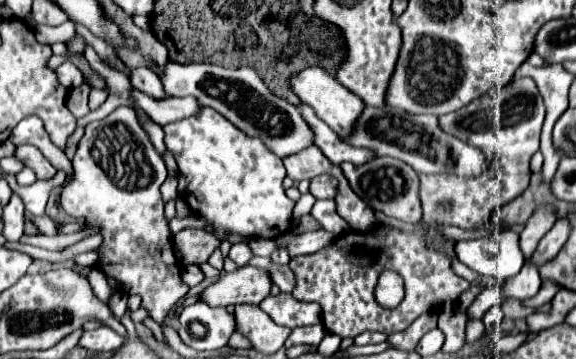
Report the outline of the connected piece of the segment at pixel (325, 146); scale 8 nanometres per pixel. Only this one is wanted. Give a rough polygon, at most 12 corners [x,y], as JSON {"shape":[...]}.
{"shape":[[299,104],[313,144],[333,164],[365,164],[373,152],[349,148],[307,104]]}

